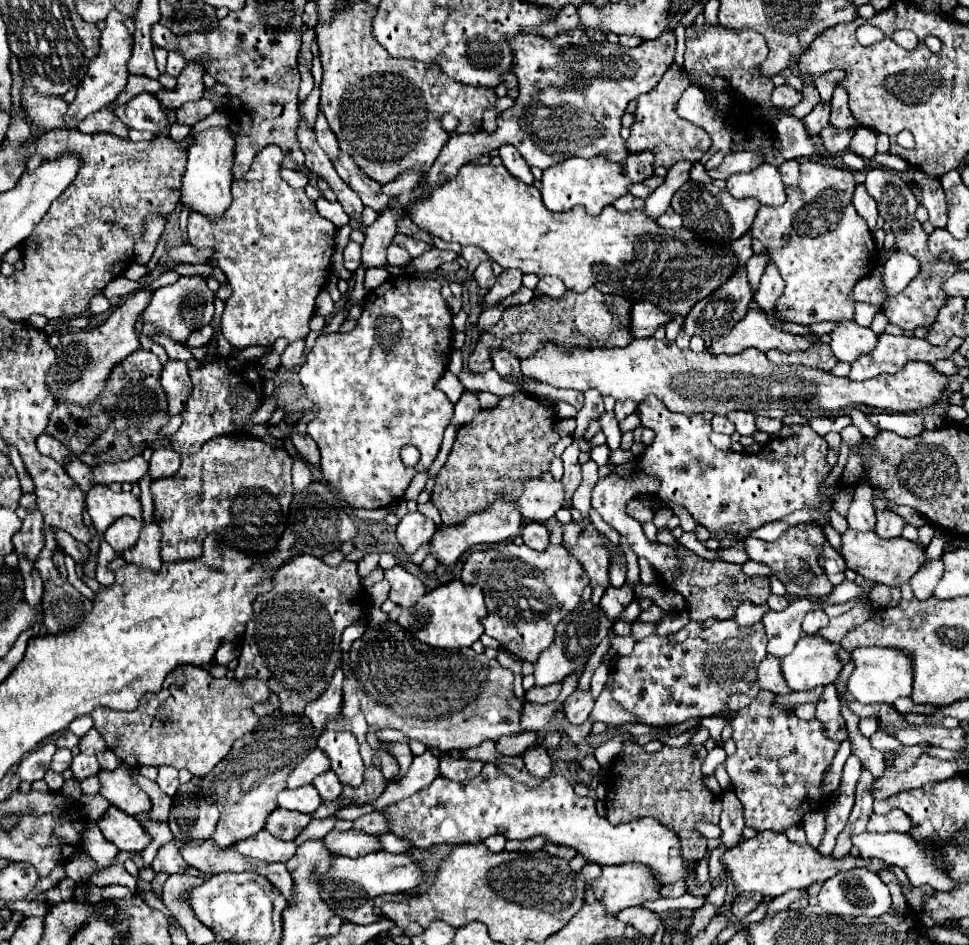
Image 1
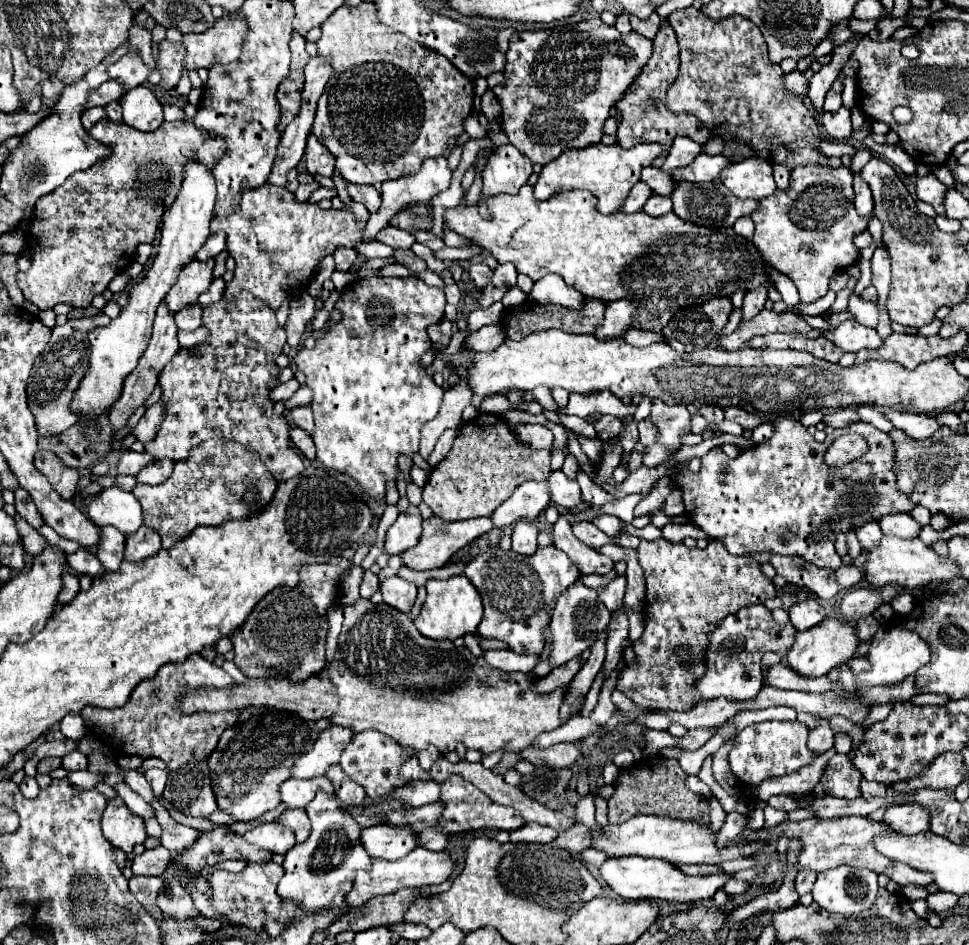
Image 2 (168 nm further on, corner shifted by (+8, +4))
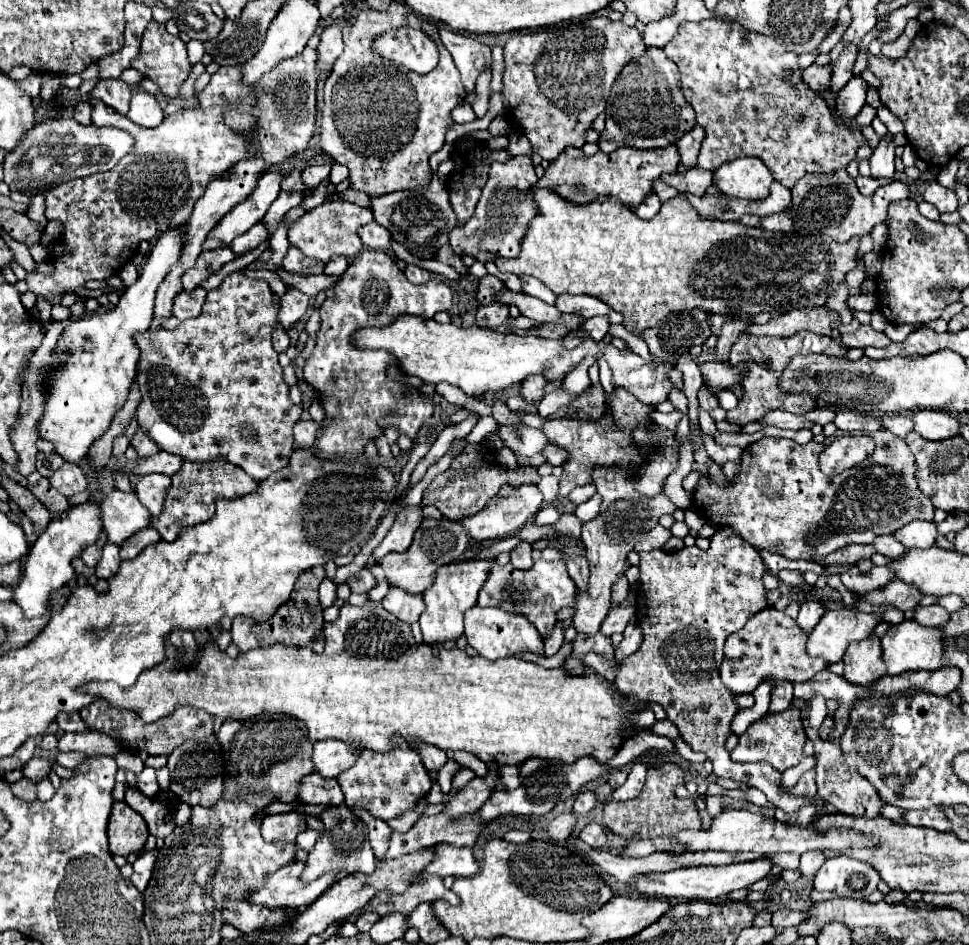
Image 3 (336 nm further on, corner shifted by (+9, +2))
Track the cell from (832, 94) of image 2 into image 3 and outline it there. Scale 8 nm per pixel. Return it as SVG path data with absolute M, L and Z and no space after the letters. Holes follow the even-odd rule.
M847 46L847 50L843 50L843 54L833 62L833 76L831 76L831 86L829 86L829 94L837 96L839 90L851 80L853 76L853 64L857 58L857 48L855 46Z

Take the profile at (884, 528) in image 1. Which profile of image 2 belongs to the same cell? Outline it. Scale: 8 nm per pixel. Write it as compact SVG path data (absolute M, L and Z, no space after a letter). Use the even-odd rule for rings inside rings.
M896 514L896 516L884 516L880 522L880 528L886 536L898 536L904 540L918 538L922 526L910 516L910 514Z

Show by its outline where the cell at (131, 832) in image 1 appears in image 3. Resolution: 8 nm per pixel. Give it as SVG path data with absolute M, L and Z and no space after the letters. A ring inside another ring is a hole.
M113 802L113 810L107 824L109 852L129 856L145 846L149 830L145 820L131 810L125 802Z

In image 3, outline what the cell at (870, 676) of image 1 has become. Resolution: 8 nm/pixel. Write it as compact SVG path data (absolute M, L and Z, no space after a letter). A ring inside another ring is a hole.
M903 620L901 624L893 624L881 636L881 650L883 662L887 666L887 676L895 676L907 670L939 670L941 668L941 634L937 628L927 628L917 624L915 620Z

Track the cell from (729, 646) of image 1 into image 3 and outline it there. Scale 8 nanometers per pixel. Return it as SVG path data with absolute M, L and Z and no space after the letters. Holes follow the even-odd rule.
M767 606L759 614L751 616L739 632L727 638L725 656L719 670L721 682L727 686L727 690L731 690L731 694L751 694L765 678L805 682L825 668L825 662L821 658L807 656L805 644L807 632L799 630L793 618L777 612L773 606Z

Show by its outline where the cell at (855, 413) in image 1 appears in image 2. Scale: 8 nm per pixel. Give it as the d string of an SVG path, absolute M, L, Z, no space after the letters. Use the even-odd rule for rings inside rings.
M858 408L858 414L862 416L864 422L868 422L868 424L872 424L872 426L884 430L884 432L892 432L894 430L892 422L888 422L888 418L878 408Z

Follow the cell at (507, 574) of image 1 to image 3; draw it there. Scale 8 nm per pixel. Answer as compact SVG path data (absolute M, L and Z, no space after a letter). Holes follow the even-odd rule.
M539 558L531 570L517 570L511 564L505 566L493 564L489 570L489 578L479 592L477 606L483 608L497 606L501 610L521 614L539 630L541 638L549 638L557 624L555 612L563 606L573 606L573 596L575 596L575 584L567 574L565 562L563 560L547 562Z

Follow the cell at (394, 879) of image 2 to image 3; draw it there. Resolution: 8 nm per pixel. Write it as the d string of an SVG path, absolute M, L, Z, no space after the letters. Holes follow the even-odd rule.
M439 844L433 848L435 860L425 866L425 876L473 876L479 870L479 862L473 858L471 848L455 848L449 844Z

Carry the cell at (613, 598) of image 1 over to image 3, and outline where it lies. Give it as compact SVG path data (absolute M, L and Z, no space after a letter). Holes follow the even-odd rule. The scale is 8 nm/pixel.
M619 578L615 584L613 584L613 594L611 594L611 602L613 604L621 604L625 598L629 596L629 582L627 578Z

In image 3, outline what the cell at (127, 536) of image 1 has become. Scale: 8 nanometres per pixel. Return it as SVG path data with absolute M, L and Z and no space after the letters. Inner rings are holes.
M107 542L105 548L103 548L103 556L95 568L95 574L103 580L111 578L113 574L117 574L119 570L119 564L121 564L121 558L119 558L119 546L117 544L111 544Z

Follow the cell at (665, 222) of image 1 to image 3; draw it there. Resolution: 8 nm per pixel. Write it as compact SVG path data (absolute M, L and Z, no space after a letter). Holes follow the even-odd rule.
M651 194L649 198L645 198L645 200L641 202L641 206L639 206L635 212L637 212L639 218L649 220L649 218L653 218L653 216L659 212L659 208L661 208L661 202L659 202L657 194Z

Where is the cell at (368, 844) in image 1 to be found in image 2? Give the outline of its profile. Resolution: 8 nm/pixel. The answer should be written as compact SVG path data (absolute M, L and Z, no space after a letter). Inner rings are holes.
M390 824L372 826L372 828L364 828L362 844L366 852L374 858L398 860L418 846L418 832L414 832L408 826L406 828L404 826L392 828Z

